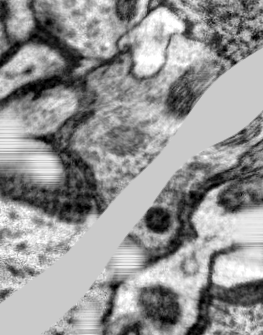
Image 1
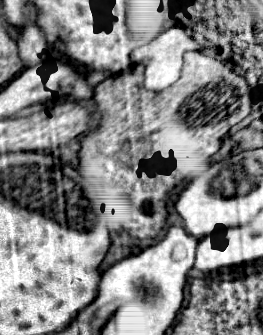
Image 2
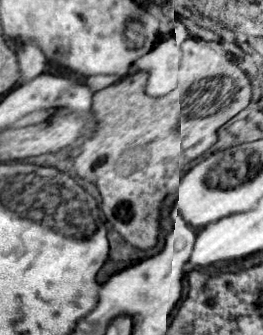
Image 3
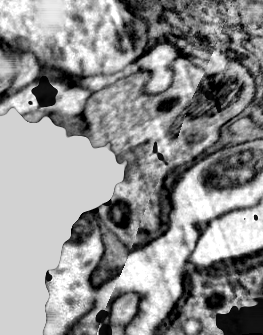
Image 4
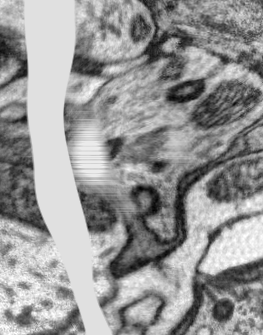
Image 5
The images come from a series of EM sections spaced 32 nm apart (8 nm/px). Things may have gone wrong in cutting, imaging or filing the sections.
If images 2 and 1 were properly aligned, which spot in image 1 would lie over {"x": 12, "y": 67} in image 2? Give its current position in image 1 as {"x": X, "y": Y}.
{"x": 0, "y": 51}

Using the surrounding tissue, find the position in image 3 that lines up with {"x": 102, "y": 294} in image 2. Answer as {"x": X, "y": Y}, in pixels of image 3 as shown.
{"x": 102, "y": 303}

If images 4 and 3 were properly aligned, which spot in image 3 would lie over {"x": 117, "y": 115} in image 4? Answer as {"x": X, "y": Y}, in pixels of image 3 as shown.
{"x": 122, "y": 113}

